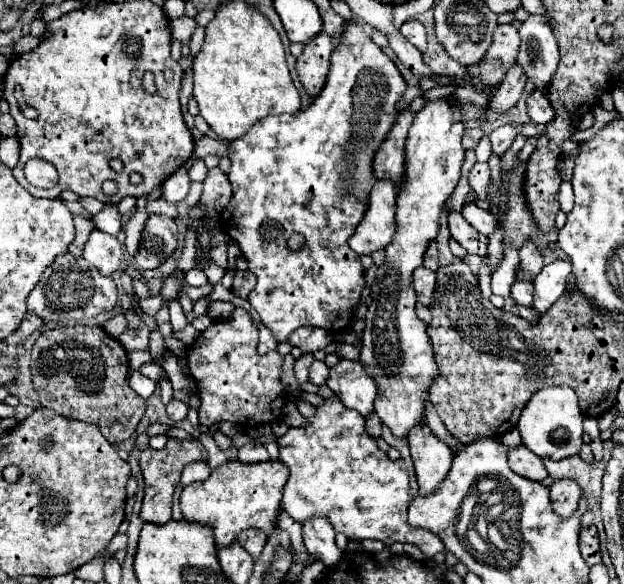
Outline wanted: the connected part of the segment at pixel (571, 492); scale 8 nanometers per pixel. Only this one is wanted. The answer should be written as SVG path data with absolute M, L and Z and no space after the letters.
M572 479L554 481L554 485L550 487L550 503L552 503L552 509L560 517L570 517L576 511L580 493L582 493L582 489Z

